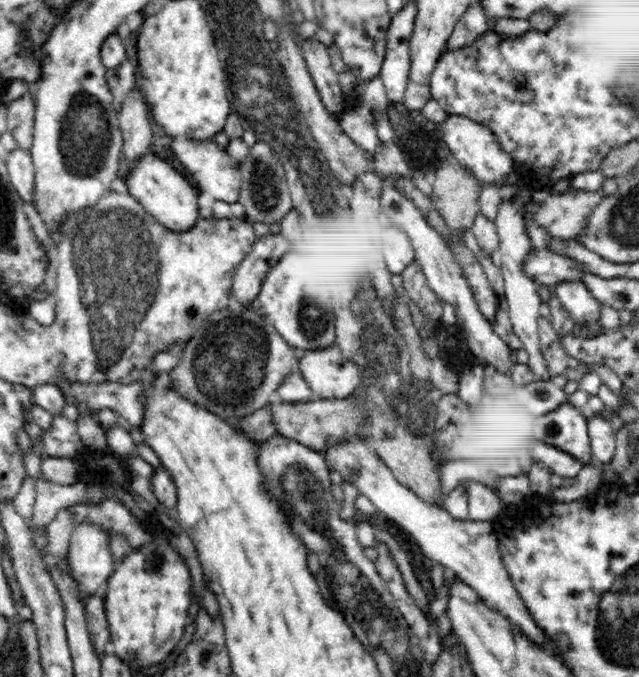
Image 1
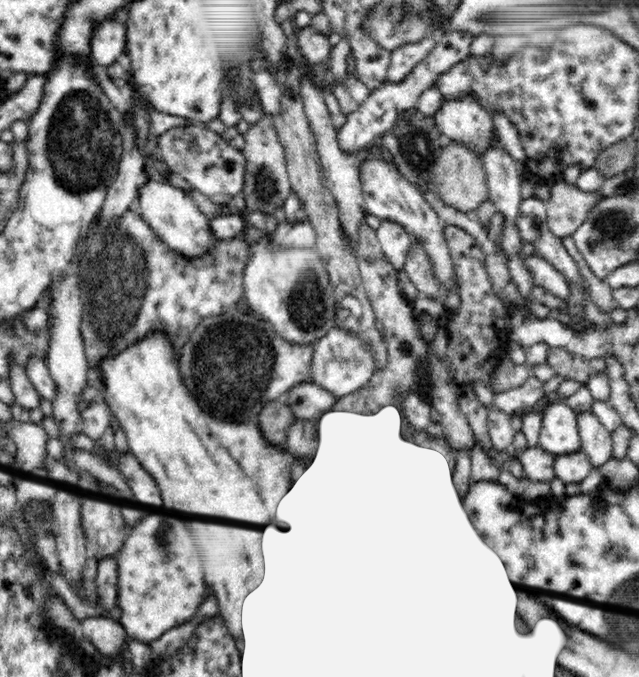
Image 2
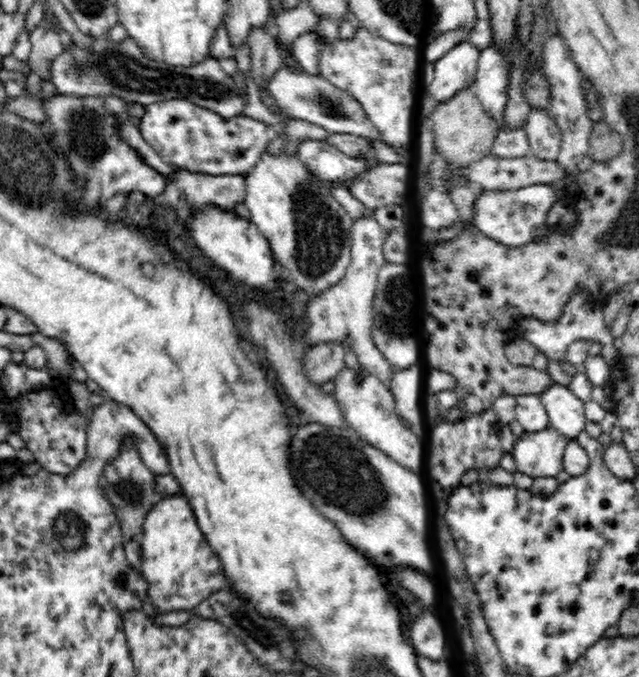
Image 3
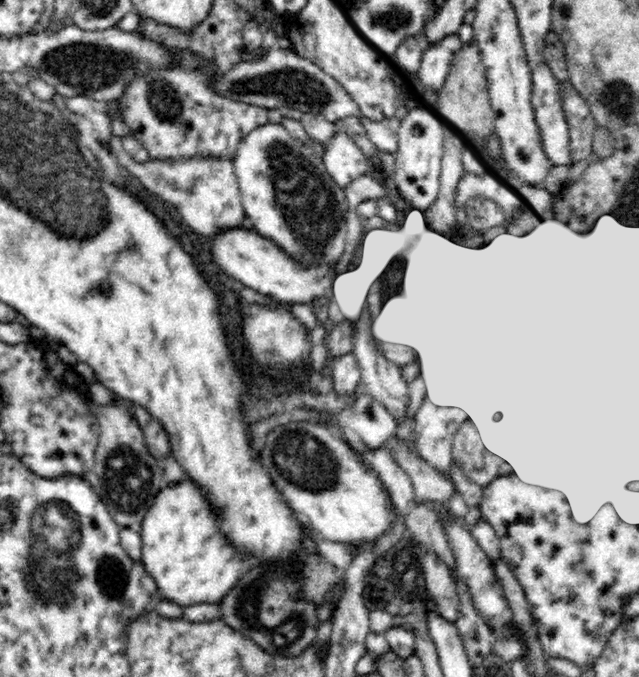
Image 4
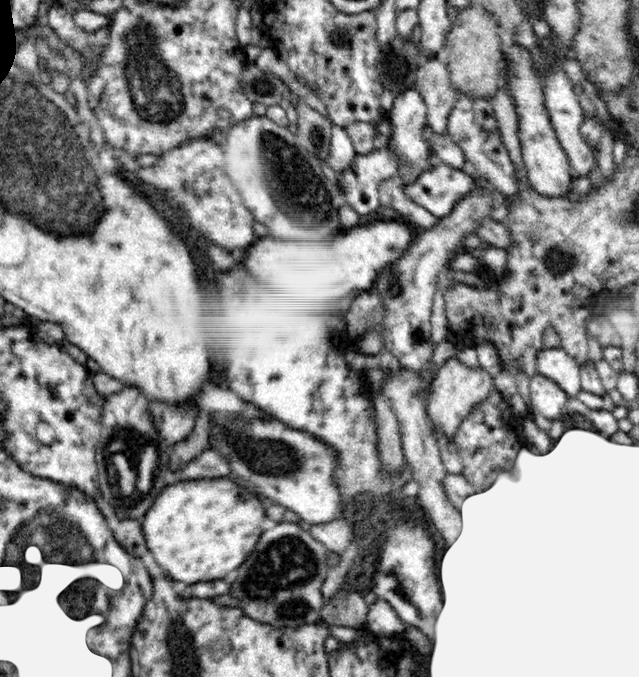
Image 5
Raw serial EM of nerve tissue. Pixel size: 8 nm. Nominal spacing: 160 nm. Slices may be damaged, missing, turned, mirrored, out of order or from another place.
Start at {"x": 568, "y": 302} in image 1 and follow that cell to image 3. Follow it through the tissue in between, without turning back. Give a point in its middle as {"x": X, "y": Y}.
{"x": 509, "y": 215}

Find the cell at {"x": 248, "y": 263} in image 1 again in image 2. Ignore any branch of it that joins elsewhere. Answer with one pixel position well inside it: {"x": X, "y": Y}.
{"x": 301, "y": 234}

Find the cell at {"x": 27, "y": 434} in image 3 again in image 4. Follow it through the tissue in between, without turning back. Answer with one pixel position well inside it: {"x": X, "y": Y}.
{"x": 48, "y": 422}

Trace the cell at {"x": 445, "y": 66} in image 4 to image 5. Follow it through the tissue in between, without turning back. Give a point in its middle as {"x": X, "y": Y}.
{"x": 432, "y": 12}

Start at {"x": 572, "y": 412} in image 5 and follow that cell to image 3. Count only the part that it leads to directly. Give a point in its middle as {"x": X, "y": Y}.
{"x": 540, "y": 454}

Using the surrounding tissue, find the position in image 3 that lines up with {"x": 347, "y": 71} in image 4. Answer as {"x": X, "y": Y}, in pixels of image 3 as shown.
{"x": 366, "y": 84}

